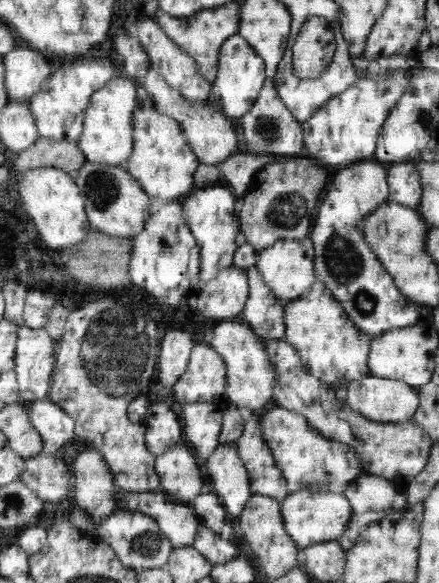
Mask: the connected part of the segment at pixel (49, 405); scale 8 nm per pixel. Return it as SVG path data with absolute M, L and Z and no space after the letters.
M48 397L33 401L27 405L31 424L38 430L44 442L45 451L48 456L58 451L60 447L66 448L75 435L75 421L61 407L58 407Z

